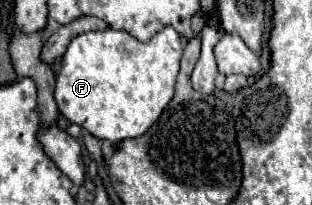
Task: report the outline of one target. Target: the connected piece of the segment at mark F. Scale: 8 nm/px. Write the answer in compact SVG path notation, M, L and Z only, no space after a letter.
M171 26L163 28L147 44L113 28L81 34L71 40L63 56L55 84L55 102L69 122L79 124L95 138L111 142L137 138L169 106L181 56L181 36Z

